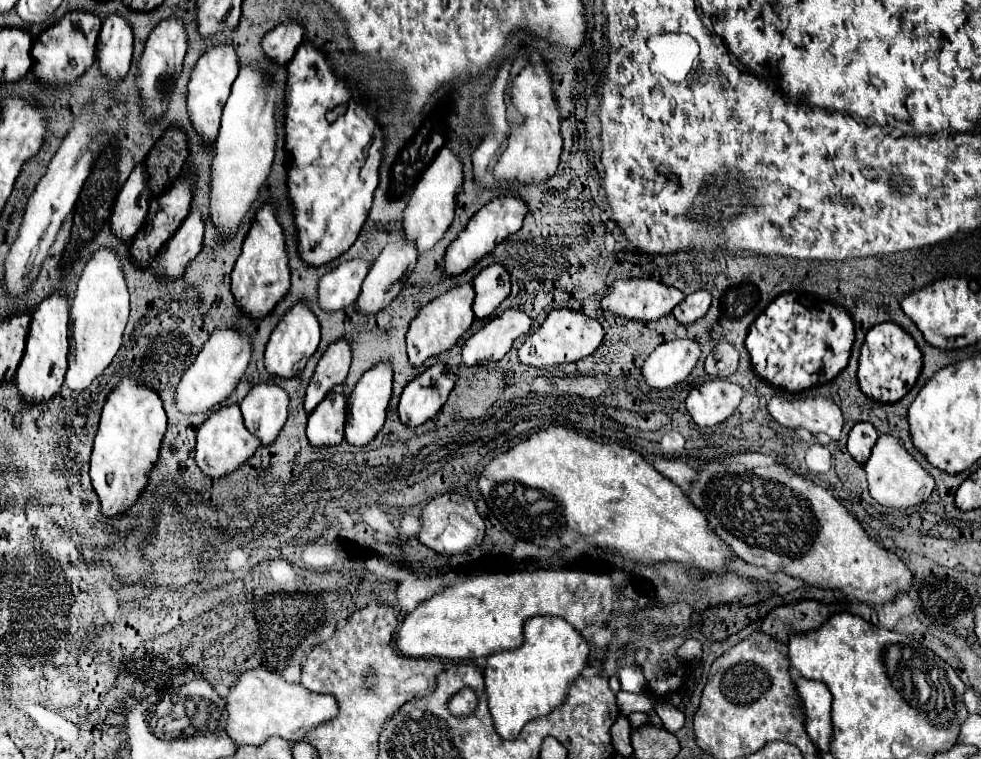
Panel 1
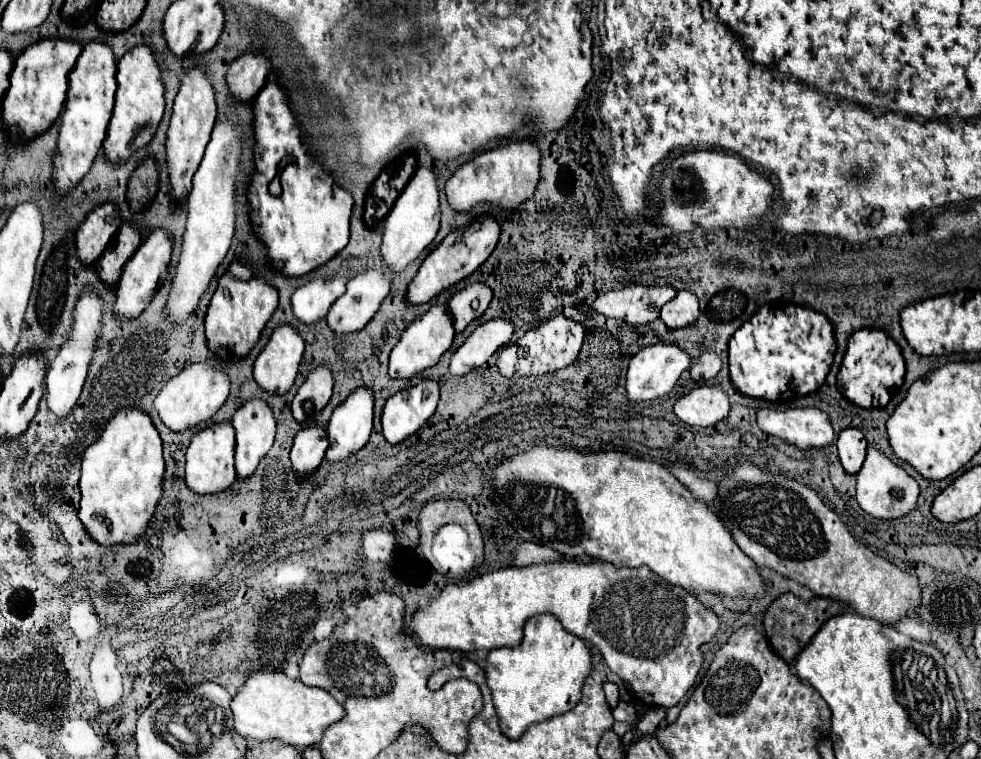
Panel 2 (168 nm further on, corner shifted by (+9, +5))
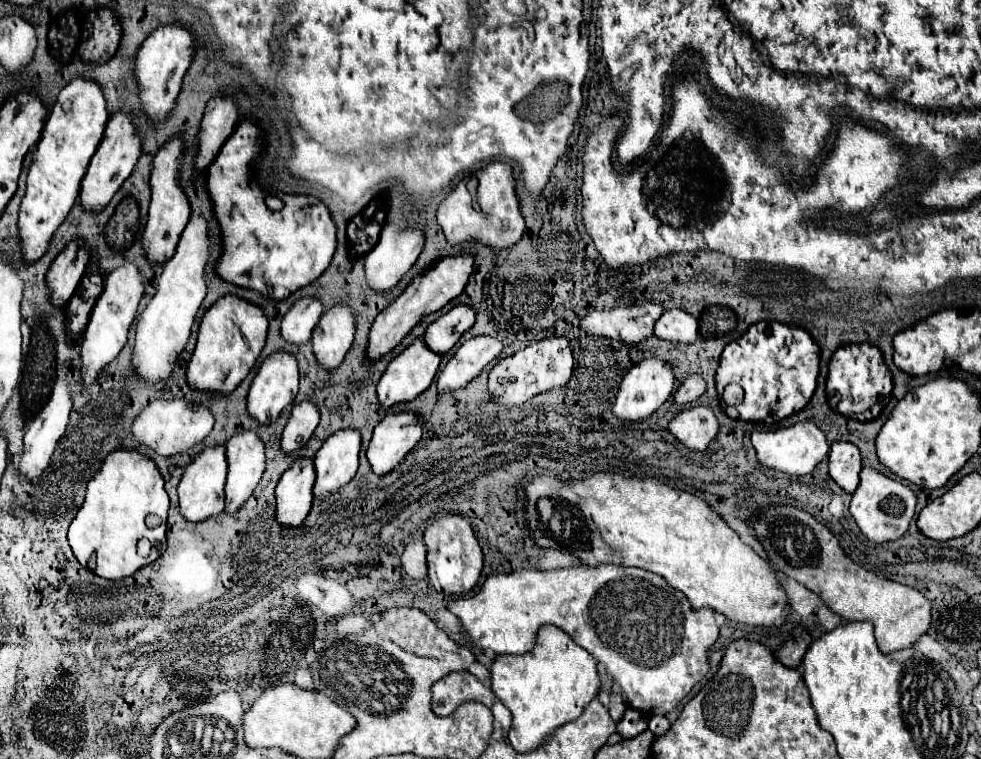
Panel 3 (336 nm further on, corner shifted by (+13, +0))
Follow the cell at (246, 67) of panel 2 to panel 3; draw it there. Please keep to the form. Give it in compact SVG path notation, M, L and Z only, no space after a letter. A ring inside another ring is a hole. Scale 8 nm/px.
M216 95L208 101L200 125L200 155L196 171L204 171L218 155L224 141L232 135L238 121L238 103L230 95Z

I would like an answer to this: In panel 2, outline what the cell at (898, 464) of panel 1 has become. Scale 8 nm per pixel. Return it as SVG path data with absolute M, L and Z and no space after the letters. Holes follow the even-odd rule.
M872 446L868 448L864 466L856 474L856 478L858 478L856 500L858 500L860 508L866 514L870 514L870 516L874 516L878 520L896 520L896 518L906 516L910 510L914 510L918 494L920 494L918 482L912 476L908 476L906 470L902 470L890 458L886 458L880 450L876 450Z

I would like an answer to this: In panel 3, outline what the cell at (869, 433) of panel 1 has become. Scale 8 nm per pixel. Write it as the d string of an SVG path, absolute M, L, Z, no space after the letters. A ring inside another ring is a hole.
M838 441L830 449L830 477L848 493L854 493L858 487L858 473L862 469L860 451L854 443Z

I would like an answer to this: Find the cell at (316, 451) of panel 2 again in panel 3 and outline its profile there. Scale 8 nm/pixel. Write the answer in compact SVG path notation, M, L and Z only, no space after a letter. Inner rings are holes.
M298 457L278 481L276 487L276 519L282 525L298 527L312 507L312 487L316 469L310 457Z

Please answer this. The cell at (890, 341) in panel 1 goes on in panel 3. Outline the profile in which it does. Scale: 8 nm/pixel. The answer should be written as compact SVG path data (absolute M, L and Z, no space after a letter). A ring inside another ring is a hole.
M870 343L844 345L832 355L830 371L826 379L826 395L830 407L834 407L838 413L858 421L876 419L882 407L888 403L892 387L894 387L892 373L886 367L882 351L878 347Z

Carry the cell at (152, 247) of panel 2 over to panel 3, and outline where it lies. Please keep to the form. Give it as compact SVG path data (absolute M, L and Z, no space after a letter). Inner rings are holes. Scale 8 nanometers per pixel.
M126 261L124 265L114 269L110 275L106 275L102 297L98 297L98 303L92 309L90 321L88 321L86 331L84 331L84 337L86 337L86 341L82 343L82 383L84 383L84 387L88 387L100 375L102 367L106 367L120 353L120 349L126 345L128 329L130 329L130 325L132 325L134 317L136 317L136 309L138 309L142 297L144 297L144 281L142 281L142 275L140 275L140 271L138 271L134 261Z

